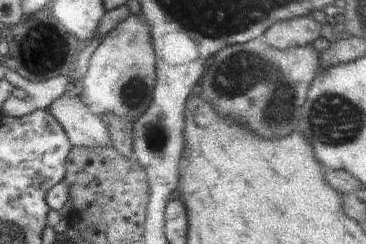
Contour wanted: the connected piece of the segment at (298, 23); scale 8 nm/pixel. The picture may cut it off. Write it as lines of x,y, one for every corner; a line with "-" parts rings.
296,17
282,22
273,22
260,37
269,46
287,50
293,46
307,46
321,37
321,24
312,17

